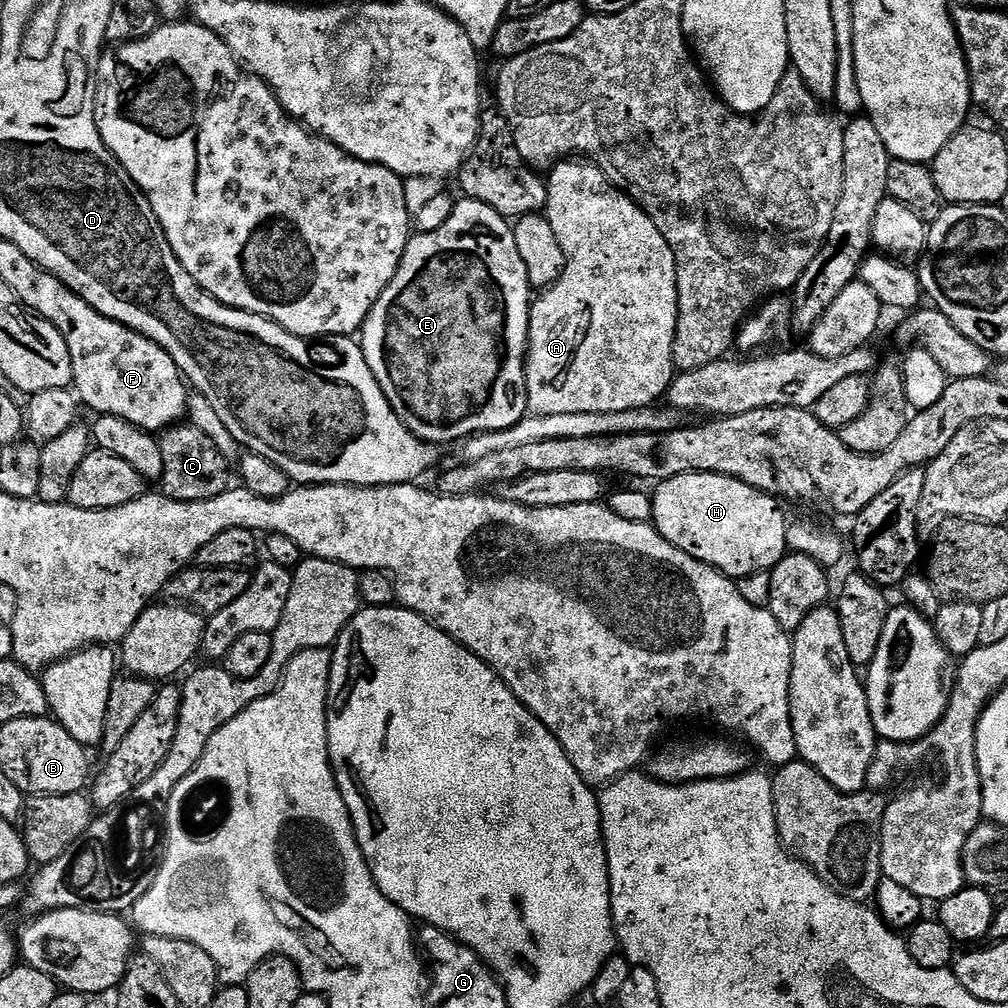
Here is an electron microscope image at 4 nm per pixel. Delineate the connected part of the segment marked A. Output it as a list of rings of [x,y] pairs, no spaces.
[[[568,158],[557,163],[547,173],[548,207],[546,215],[554,234],[558,238],[558,246],[562,246],[564,269],[562,274],[549,288],[543,289],[540,296],[531,301],[528,313],[528,359],[524,366],[526,386],[528,387],[528,412],[533,416],[546,414],[610,414],[622,410],[647,408],[655,405],[656,400],[665,395],[677,371],[676,363],[672,361],[674,354],[674,334],[676,333],[676,263],[674,250],[662,238],[658,226],[644,211],[635,204],[629,196],[624,195],[613,186],[602,174],[602,170],[591,162],[581,162],[576,158]]]

